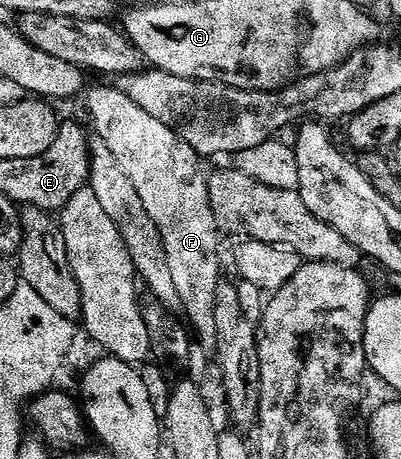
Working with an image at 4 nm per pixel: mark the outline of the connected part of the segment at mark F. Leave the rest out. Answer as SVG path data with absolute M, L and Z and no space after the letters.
M119 86L91 87L87 88L86 96L88 115L96 129L95 136L104 140L106 149L114 153L126 177L130 177L134 189L138 189L138 197L142 197L146 213L150 213L154 225L158 225L158 233L162 233L166 261L170 261L170 273L174 277L174 286L178 288L183 314L188 314L187 322L190 327L192 322L194 335L196 330L195 338L200 338L208 349L215 348L214 305L218 285L222 282L222 235L216 226L214 209L210 209L205 172L200 172L201 156L190 149L190 145L186 145L186 141L182 141L174 129L150 117L146 109L134 105L134 101L130 101Z

